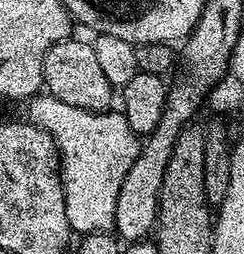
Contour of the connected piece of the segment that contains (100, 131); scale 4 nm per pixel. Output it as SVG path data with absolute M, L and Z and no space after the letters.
M48 93L34 96L28 105L28 120L57 140L70 230L79 235L110 232L119 188L129 170L138 164L139 135L131 129L125 114L117 109L94 111L74 107Z

